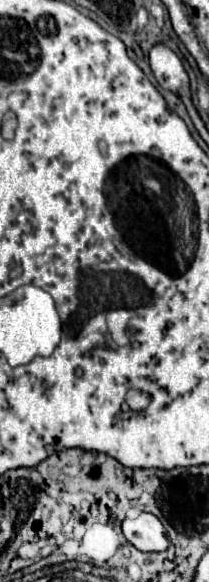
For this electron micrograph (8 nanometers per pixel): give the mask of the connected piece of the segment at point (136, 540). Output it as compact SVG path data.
M139 513L135 519L123 521L123 535L139 551L165 551L169 539L163 523L153 513Z

